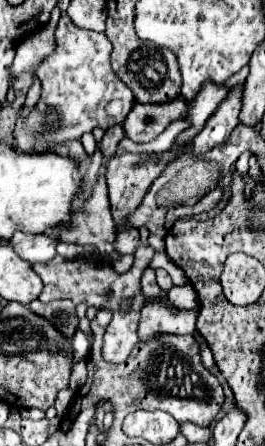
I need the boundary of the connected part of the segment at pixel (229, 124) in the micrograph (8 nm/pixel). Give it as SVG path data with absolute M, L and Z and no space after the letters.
M242 84L234 86L234 92L230 92L230 96L218 106L218 112L210 116L210 120L206 122L206 128L202 128L202 132L194 138L194 144L192 144L194 154L204 154L216 148L218 144L224 144L230 132L240 124L238 108L242 98L242 88L244 88Z

